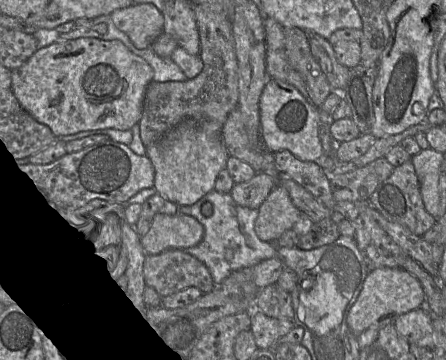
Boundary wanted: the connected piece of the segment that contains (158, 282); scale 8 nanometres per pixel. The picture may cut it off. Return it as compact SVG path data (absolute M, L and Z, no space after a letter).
M182 249L146 254L143 280L158 292L159 297L193 286L208 293L215 288L206 265Z

